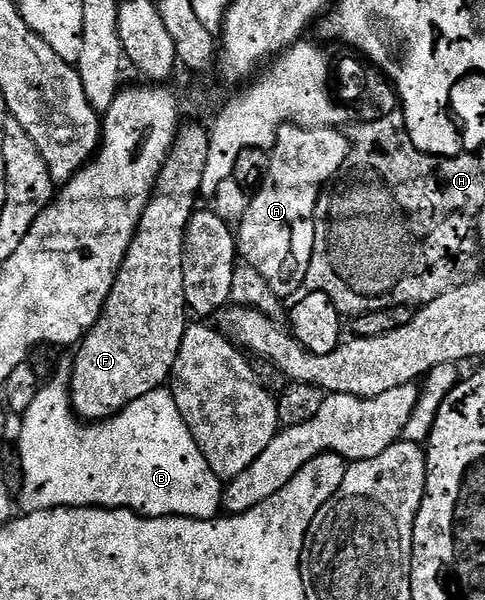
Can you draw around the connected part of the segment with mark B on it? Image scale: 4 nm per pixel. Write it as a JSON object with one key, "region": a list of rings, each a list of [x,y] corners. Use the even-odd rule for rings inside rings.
{"region":[[[52,383],[41,384],[34,403],[23,413],[18,448],[24,483],[18,490],[18,505],[25,514],[43,509],[69,509],[70,507],[99,507],[102,509],[130,509],[150,517],[193,517],[210,521],[222,509],[222,478],[214,475],[206,455],[198,447],[178,403],[174,403],[171,388],[161,387],[142,395],[121,413],[106,421],[85,424],[81,433],[72,433],[74,414],[69,394],[56,393]]]}

